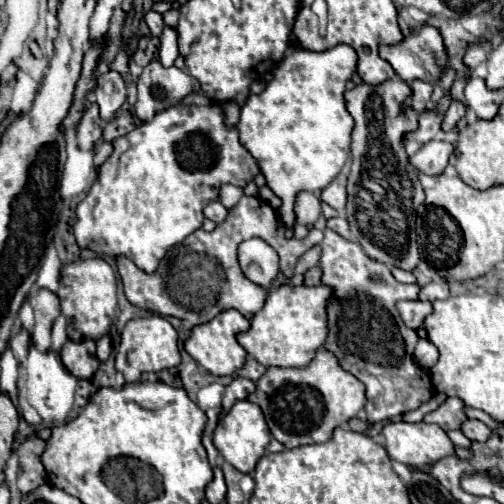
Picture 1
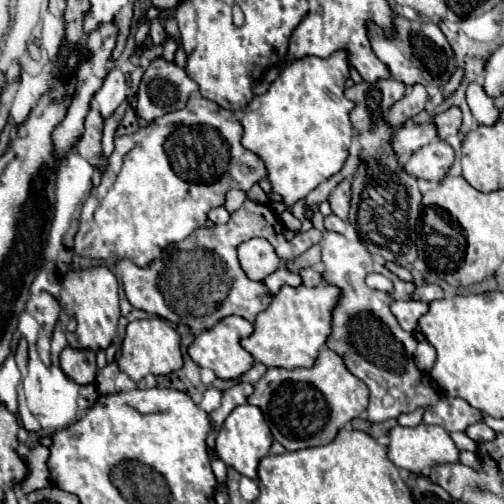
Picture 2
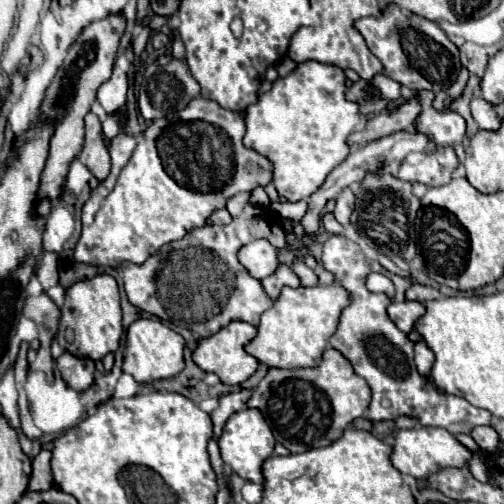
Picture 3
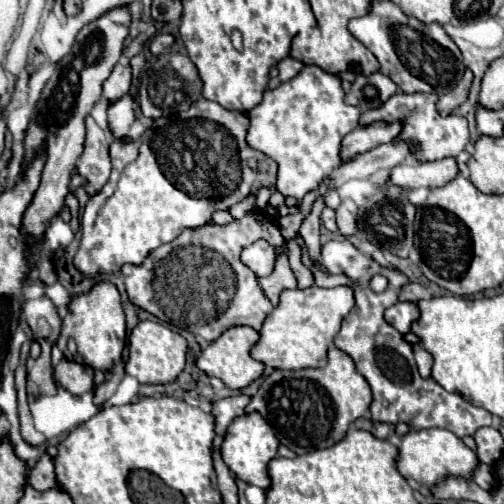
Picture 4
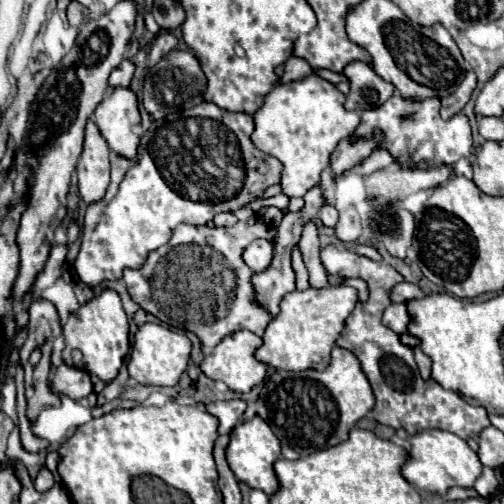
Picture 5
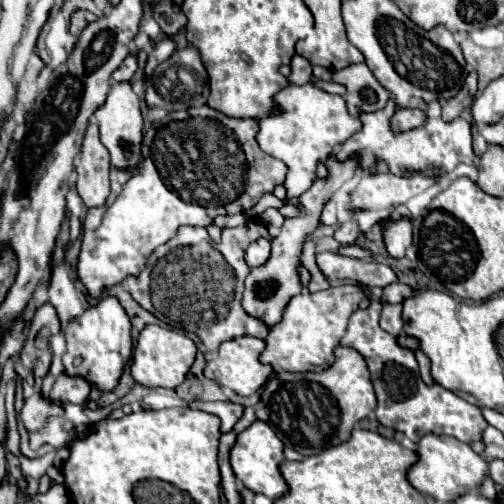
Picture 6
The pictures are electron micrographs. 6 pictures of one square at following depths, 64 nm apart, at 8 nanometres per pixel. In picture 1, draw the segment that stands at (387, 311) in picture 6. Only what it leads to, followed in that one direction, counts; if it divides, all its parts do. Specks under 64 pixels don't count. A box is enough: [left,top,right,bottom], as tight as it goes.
[396,300,432,330]

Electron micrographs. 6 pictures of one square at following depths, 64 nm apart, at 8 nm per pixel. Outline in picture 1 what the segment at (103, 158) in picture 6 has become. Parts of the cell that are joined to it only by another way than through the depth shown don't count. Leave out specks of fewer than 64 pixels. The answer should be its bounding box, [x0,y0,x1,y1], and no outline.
[78,104,102,150]

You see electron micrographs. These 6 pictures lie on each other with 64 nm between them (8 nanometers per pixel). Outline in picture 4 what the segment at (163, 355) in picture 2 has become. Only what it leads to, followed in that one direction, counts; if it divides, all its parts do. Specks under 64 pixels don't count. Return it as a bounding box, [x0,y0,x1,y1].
[126,320,188,384]

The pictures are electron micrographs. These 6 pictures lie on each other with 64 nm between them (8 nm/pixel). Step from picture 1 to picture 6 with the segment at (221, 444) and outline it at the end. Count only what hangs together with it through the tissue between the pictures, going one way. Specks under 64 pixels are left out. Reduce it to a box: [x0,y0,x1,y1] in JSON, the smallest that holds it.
[230,420,288,500]

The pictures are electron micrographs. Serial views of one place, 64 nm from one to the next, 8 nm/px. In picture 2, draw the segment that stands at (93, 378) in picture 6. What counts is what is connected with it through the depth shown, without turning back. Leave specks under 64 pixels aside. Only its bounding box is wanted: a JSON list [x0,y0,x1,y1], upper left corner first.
[60,266,120,352]

